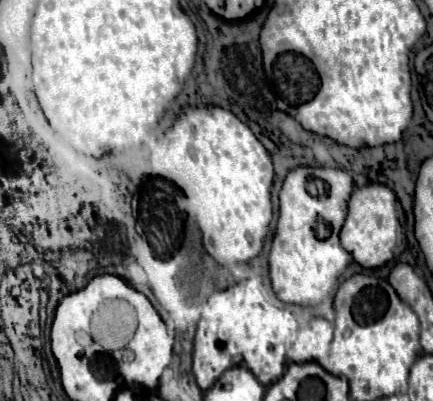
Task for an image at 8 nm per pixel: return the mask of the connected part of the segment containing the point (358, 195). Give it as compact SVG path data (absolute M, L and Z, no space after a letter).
M378 183L356 187L350 199L346 223L340 231L340 243L354 257L354 261L366 269L384 267L388 261L392 261L396 247L396 229L396 195L388 187Z

